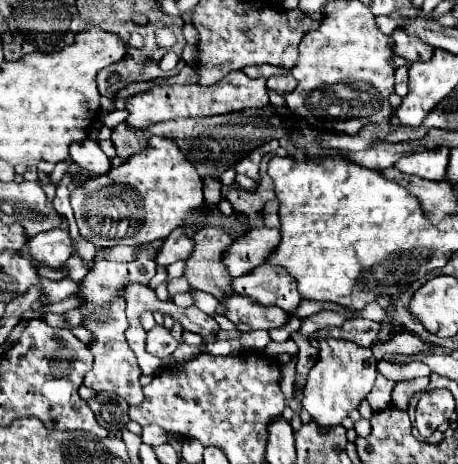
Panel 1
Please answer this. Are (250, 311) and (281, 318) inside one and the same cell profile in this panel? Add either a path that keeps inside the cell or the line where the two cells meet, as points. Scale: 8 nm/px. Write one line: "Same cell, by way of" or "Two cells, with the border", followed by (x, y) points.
Same cell, by way of (278, 316)

